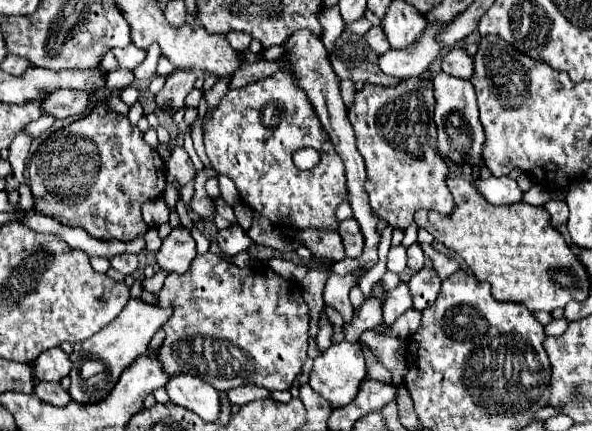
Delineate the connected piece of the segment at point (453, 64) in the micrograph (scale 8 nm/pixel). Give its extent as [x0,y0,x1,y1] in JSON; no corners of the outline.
[442,49,474,79]

